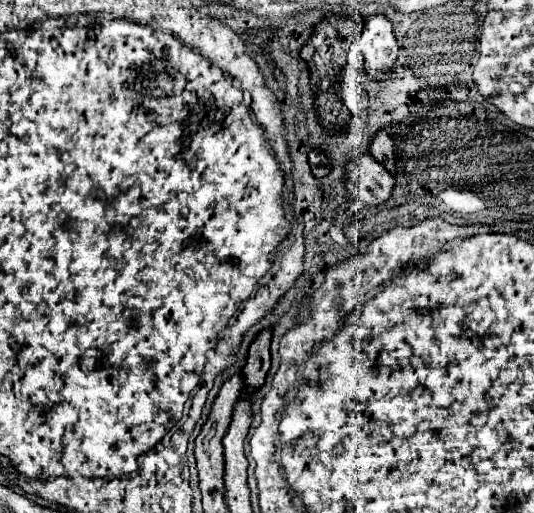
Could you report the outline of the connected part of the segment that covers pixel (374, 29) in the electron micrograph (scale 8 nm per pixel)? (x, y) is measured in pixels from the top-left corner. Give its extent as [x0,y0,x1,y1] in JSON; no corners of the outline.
[360,16,398,80]

